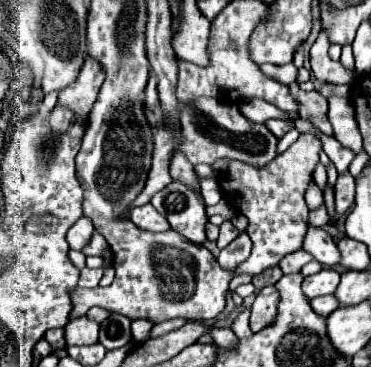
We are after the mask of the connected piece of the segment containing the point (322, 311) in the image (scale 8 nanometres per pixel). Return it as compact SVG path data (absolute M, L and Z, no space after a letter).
M334 295L316 297L316 299L312 299L312 301L310 301L310 305L312 305L312 309L314 309L318 315L324 315L324 317L328 317L334 309L338 309L338 307L340 307L340 303L338 303L338 299L336 299Z

